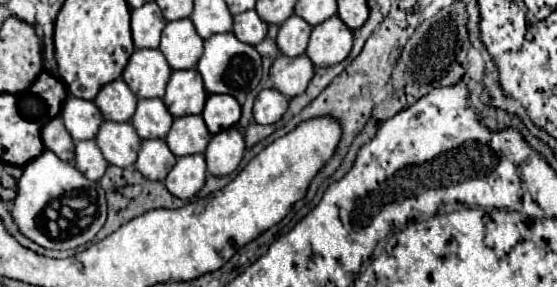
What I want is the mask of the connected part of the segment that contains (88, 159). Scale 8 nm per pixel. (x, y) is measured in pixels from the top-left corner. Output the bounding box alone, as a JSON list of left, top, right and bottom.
[74,139,108,181]

